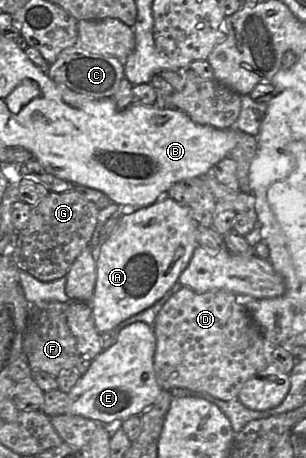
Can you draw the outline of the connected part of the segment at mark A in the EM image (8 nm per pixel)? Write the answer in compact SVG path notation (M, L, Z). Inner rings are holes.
M169 196L161 202L122 214L110 237L101 245L96 261L97 279L94 295L89 302L94 313L97 331L102 334L117 328L123 321L150 308L178 281L199 246L196 230L199 223L189 209Z

